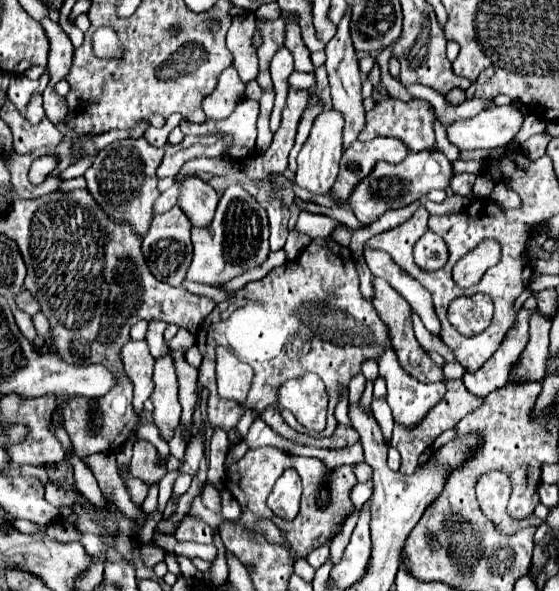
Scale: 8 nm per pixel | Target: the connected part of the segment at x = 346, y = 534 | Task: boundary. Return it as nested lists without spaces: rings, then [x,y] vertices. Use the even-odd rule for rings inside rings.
[[[357,510],[357,514],[353,514],[353,516],[345,522],[345,528],[343,528],[343,532],[339,534],[339,538],[331,542],[331,548],[329,548],[329,550],[331,550],[331,554],[329,554],[329,558],[331,558],[331,564],[333,564],[333,566],[337,566],[337,564],[341,562],[343,550],[345,550],[345,546],[347,546],[349,538],[351,538],[351,532],[353,532],[353,528],[355,528],[355,522],[357,522],[359,514],[361,514],[361,510]]]

